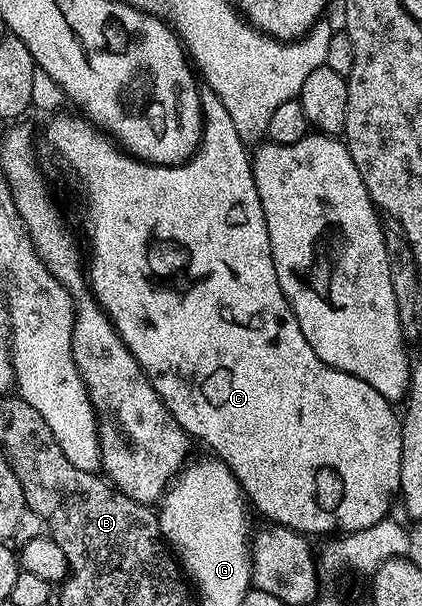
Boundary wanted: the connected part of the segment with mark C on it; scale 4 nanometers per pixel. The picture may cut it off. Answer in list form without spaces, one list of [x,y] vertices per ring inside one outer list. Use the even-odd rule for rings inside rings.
[[[207,86],[199,87],[198,97],[200,98],[200,106],[202,107],[202,140],[198,144],[198,148],[189,160],[182,164],[148,164],[141,160],[134,159],[129,152],[123,152],[117,144],[114,143],[111,137],[105,132],[94,127],[85,116],[74,114],[75,116],[62,116],[63,114],[54,114],[49,117],[50,125],[46,128],[46,144],[54,151],[54,156],[78,179],[78,184],[82,187],[82,196],[86,199],[86,236],[90,239],[90,252],[88,248],[88,287],[94,294],[94,299],[101,304],[106,315],[109,316],[114,323],[115,330],[120,334],[120,338],[124,342],[124,346],[128,346],[130,353],[136,358],[138,365],[142,367],[142,374],[149,380],[152,387],[156,390],[156,394],[160,394],[160,398],[164,402],[164,406],[169,412],[174,415],[176,422],[180,422],[180,426],[188,433],[195,441],[203,440],[208,447],[211,448],[213,455],[217,459],[223,460],[228,466],[228,470],[232,470],[232,474],[238,479],[238,484],[242,488],[243,494],[247,501],[252,505],[253,511],[259,512],[262,516],[267,516],[271,525],[282,525],[285,528],[290,528],[294,532],[301,534],[311,534],[310,532],[334,532],[330,534],[345,534],[347,532],[355,532],[356,530],[364,530],[368,526],[372,526],[376,522],[387,519],[390,508],[390,503],[395,503],[396,497],[399,495],[398,487],[400,486],[400,442],[402,441],[402,425],[400,423],[399,413],[393,412],[391,401],[385,400],[379,392],[372,390],[372,386],[368,386],[368,382],[364,382],[360,378],[356,378],[352,374],[348,374],[344,370],[336,370],[332,366],[328,366],[316,354],[316,350],[312,350],[312,346],[308,346],[308,338],[304,338],[304,330],[300,330],[300,322],[296,322],[296,314],[292,310],[292,306],[288,302],[288,298],[284,294],[284,290],[280,290],[280,282],[276,278],[276,266],[272,258],[272,246],[268,238],[268,226],[264,222],[264,210],[260,206],[260,194],[256,194],[256,182],[254,181],[254,169],[252,167],[252,156],[248,151],[248,144],[242,140],[239,131],[236,130],[235,123],[232,122],[231,115],[228,114],[227,107],[220,98],[216,96],[212,89]]]

